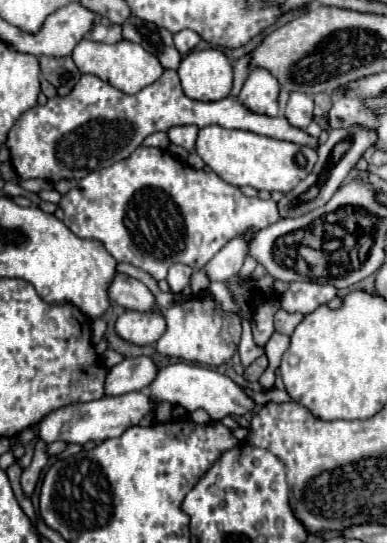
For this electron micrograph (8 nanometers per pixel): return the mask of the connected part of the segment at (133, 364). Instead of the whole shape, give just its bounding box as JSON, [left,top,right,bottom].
[105,356,157,396]

